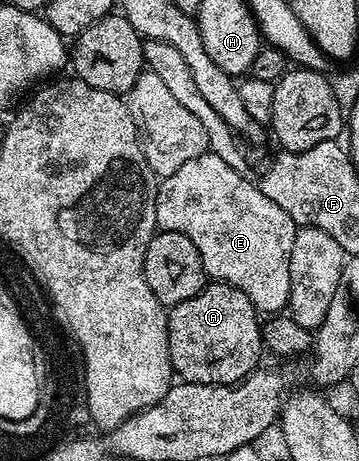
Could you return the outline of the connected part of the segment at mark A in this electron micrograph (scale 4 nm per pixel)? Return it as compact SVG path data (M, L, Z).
M208 282L201 293L189 297L189 301L181 301L170 308L167 332L172 372L185 383L217 385L218 387L230 387L232 383L240 383L260 366L259 354L264 354L265 351L260 326L260 312L255 310L253 301L249 301L249 297L245 297L241 289L228 283Z

